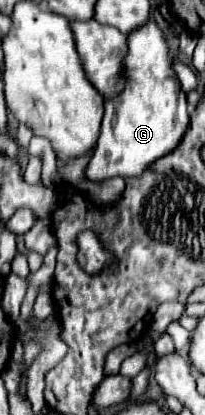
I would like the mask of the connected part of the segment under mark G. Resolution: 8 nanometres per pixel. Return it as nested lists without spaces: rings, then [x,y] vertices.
[[[147,21],[143,29],[127,35],[127,53],[123,57],[125,87],[115,97],[105,97],[101,135],[85,171],[87,179],[101,181],[115,175],[141,175],[147,165],[167,155],[181,141],[189,125],[189,111],[185,93],[165,61],[171,61],[169,45],[155,21]]]

